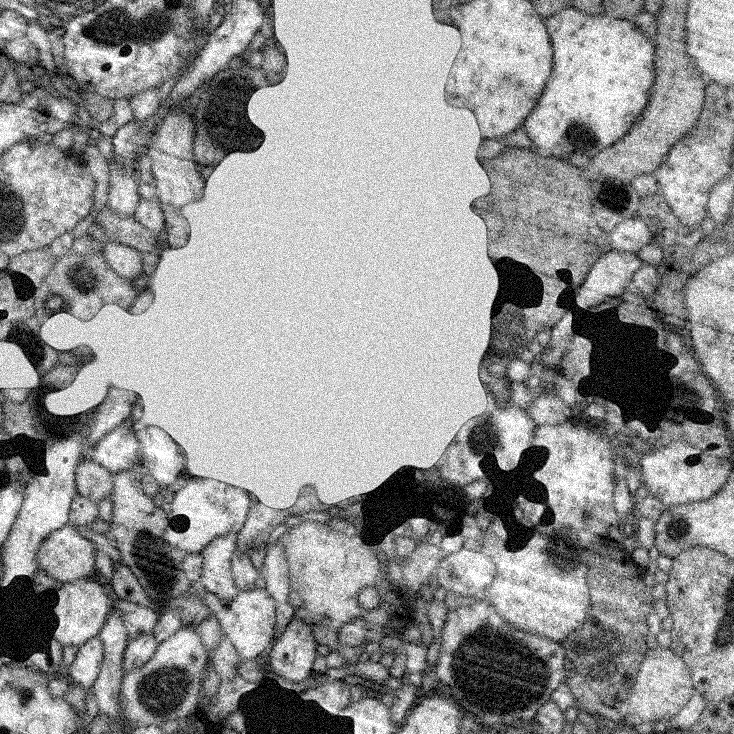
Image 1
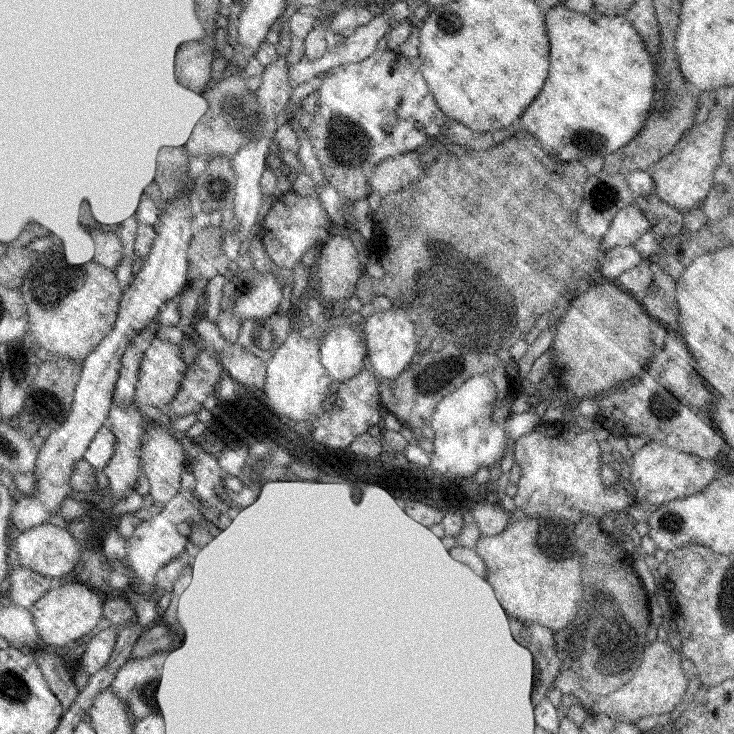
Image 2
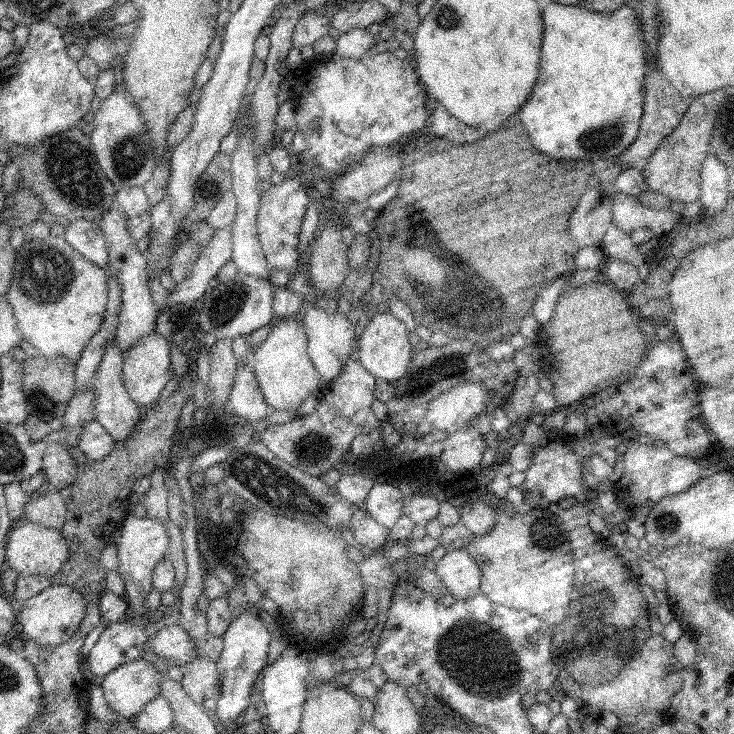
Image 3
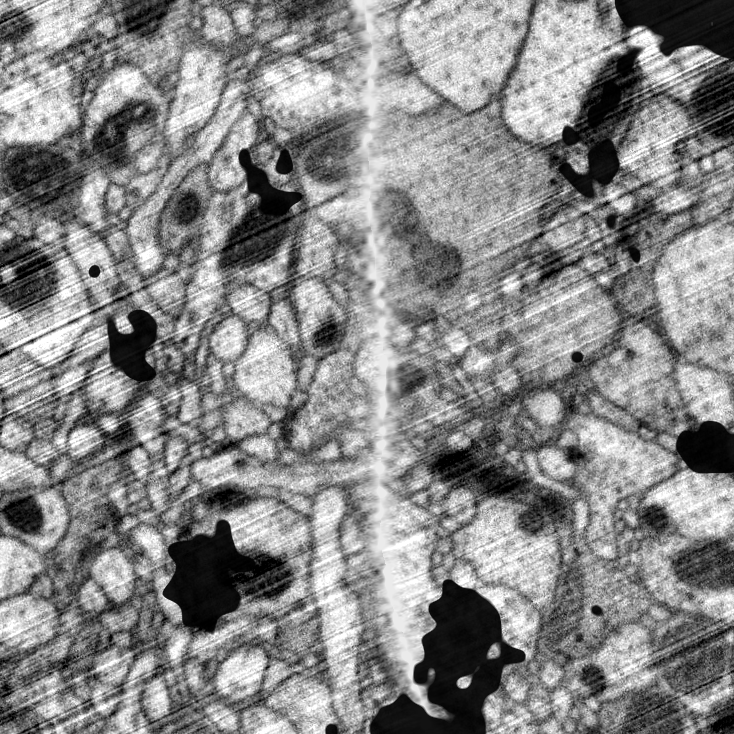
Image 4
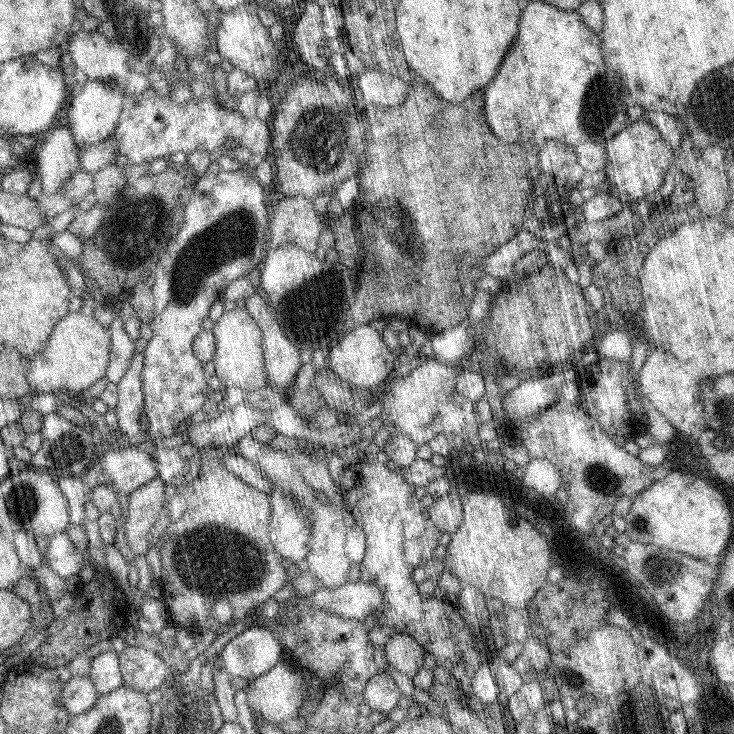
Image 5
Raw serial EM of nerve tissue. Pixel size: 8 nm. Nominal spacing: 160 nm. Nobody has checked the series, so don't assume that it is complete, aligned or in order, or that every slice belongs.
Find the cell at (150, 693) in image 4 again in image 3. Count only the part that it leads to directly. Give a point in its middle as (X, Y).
(156, 717)

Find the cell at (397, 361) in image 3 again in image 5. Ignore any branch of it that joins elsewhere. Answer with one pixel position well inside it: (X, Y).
(360, 358)

